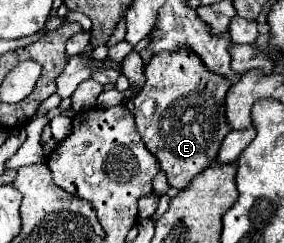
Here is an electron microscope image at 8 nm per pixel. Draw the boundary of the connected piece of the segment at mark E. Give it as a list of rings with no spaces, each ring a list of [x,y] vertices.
[[[190,48],[156,54],[146,66],[144,76],[146,82],[134,98],[138,132],[146,148],[158,158],[168,184],[184,190],[194,176],[214,162],[220,142],[230,132],[224,118],[224,96],[232,80],[210,72]]]

